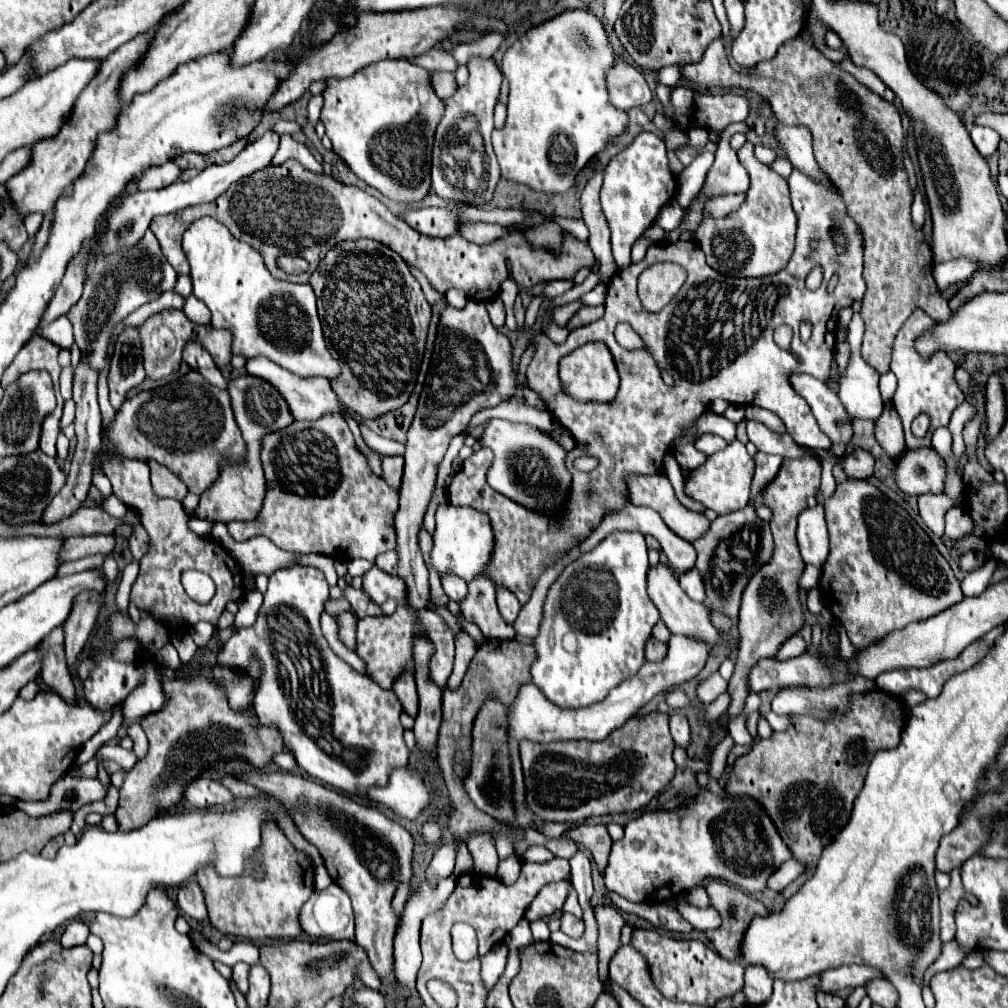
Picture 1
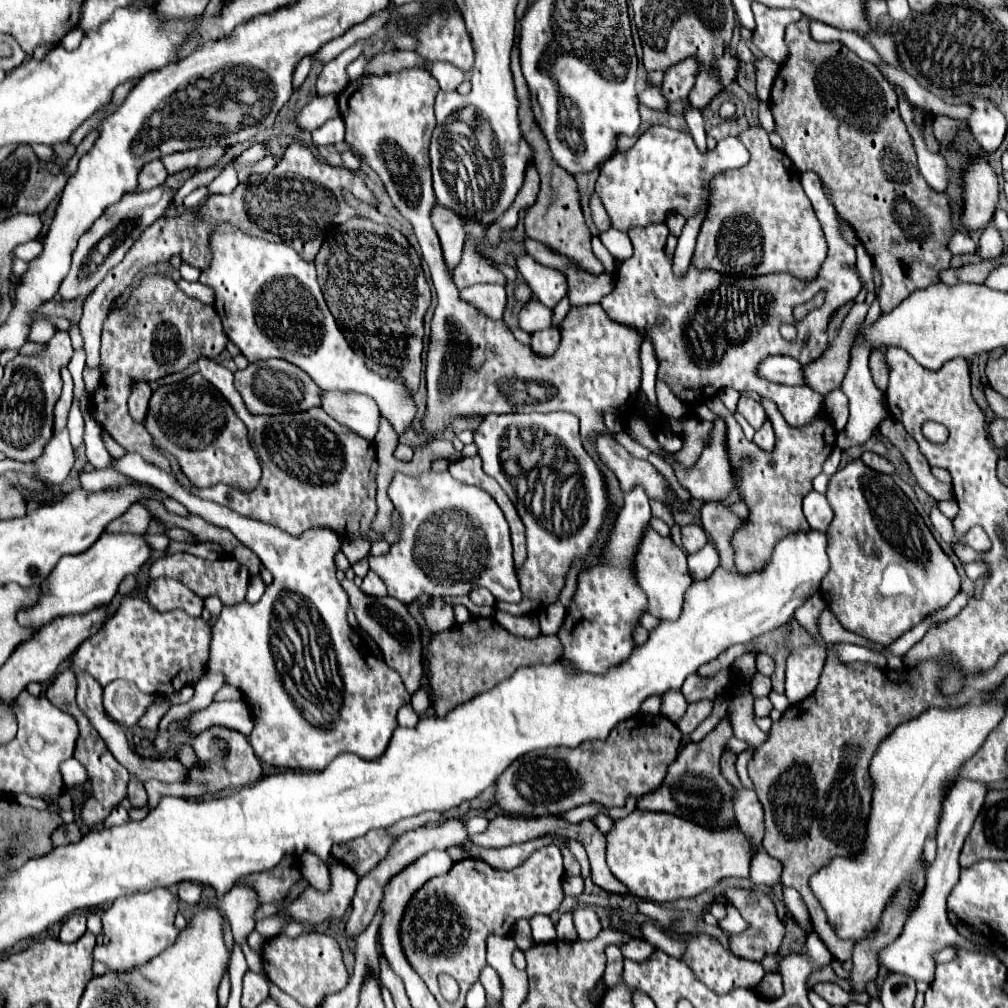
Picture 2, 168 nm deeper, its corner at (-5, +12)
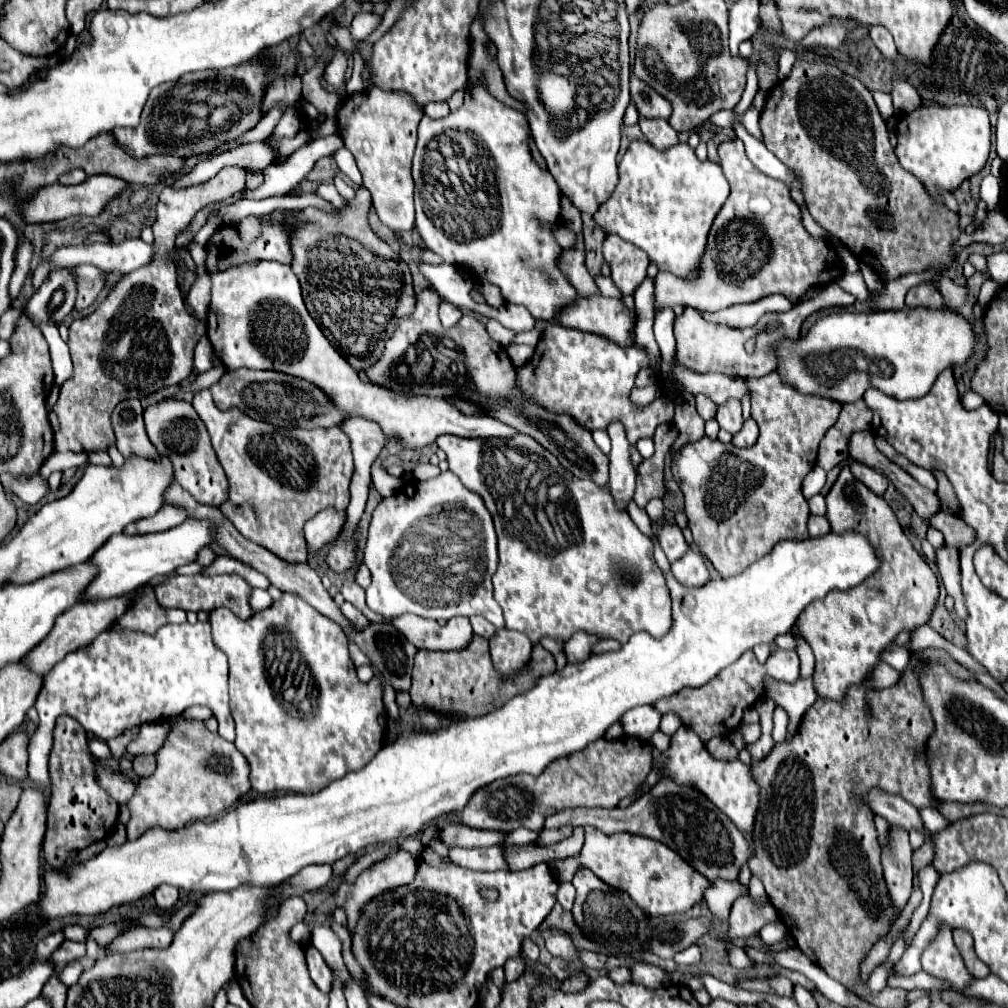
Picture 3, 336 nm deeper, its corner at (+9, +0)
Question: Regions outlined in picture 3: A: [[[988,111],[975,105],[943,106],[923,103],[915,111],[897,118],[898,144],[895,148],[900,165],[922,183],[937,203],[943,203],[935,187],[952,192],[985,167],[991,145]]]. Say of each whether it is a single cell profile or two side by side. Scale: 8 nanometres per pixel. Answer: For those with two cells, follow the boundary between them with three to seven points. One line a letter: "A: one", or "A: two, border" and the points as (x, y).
A: one

